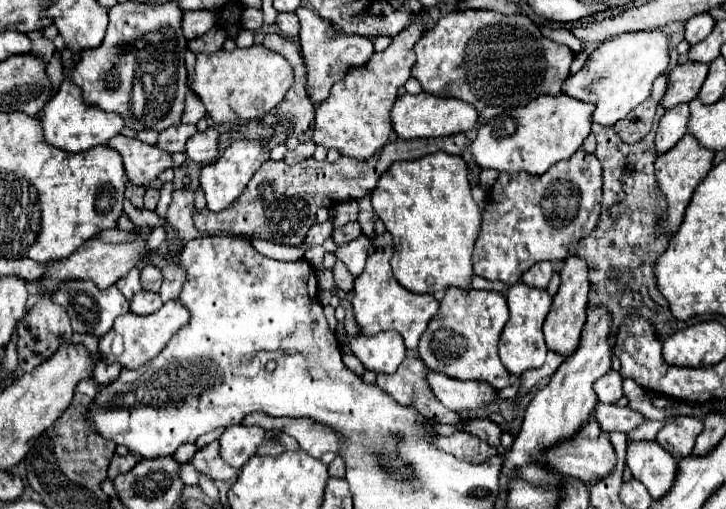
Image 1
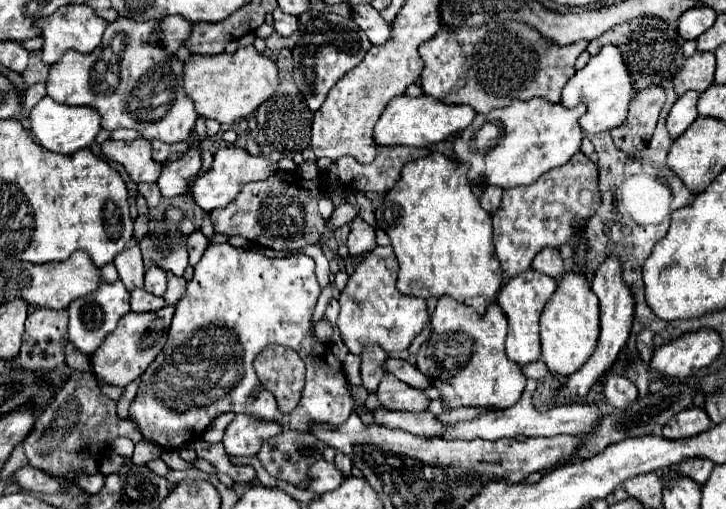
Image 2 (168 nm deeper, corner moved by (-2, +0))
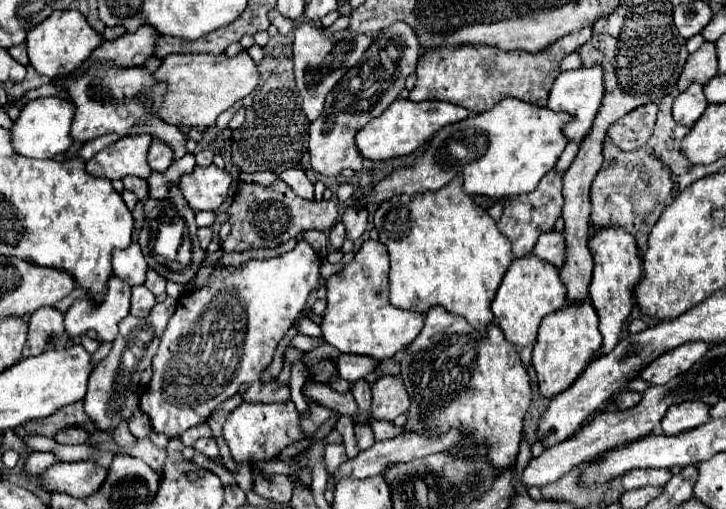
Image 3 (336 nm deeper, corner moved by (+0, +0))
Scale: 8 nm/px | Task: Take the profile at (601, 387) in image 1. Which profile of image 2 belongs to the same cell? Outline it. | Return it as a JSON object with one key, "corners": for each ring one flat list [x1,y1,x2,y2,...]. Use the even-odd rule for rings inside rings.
{"corners":[[616,373,606,375,602,383,602,393,612,407,628,407,638,397,636,385,628,381,624,375,616,375]]}

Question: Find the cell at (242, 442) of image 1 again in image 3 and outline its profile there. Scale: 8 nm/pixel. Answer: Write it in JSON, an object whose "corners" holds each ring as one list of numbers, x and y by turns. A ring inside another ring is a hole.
{"corners":[[292,401,286,403,242,403,236,407,224,423,224,441,236,463,270,461,282,449,304,439,298,425,298,411]]}

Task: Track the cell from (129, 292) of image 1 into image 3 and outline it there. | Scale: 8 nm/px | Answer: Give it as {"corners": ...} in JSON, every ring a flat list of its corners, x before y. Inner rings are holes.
{"corners":[[132,243,130,247,122,251,114,251,112,255,112,267,114,267,114,277,122,279,126,285,142,285,148,265,146,259,138,247,138,243]]}

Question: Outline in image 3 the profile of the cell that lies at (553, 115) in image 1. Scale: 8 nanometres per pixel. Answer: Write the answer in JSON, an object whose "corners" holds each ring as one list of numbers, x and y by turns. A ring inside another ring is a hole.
{"corners":[[502,99,490,111,482,111,470,115,462,123,454,123,438,131,432,141,426,145,428,149,420,159,416,159,414,169,398,169,386,179,382,179,368,196,361,196,354,209,366,209,370,202,381,203,400,195,400,193,422,193,422,191,438,191,446,183,450,183,458,173,462,173,466,181,468,195,486,195,492,199,512,197,520,193,530,193,538,185,538,181,556,165,568,141,562,131,566,123,574,119,566,113,554,113,548,107,534,107,532,103,522,103,518,99],[484,133,488,139,484,145,476,143,476,135],[468,147,476,147,478,155,466,155]]}

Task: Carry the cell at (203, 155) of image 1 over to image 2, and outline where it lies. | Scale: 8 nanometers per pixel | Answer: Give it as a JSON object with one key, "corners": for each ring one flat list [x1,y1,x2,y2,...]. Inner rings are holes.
{"corners":[[200,149,184,153,182,159,170,161,162,165,162,173,158,177,158,187,162,197,178,197,188,191,188,179,196,177,200,173,202,159]]}

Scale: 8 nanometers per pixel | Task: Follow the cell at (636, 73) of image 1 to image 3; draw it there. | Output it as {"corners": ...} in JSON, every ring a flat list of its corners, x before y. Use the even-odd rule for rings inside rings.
{"corners":[[594,65,594,67,580,67,580,69,574,69,574,71,562,71,556,77,556,81,554,81,552,89,550,89,548,107,552,111,572,113,574,121,564,127,564,133,566,133,566,137,570,141,582,141,592,129,594,117,600,111,604,95,606,95,606,87,604,87,604,71,602,71,602,67,598,67,598,65]]}

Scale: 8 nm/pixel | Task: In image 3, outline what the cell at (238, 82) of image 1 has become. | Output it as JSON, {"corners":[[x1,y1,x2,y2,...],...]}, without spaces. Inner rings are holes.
{"corners":[[240,51,232,59,228,55,170,55,154,75,168,83,160,117,166,123,182,123,190,127,214,127,218,115,238,99,250,95,260,81,258,65,248,51]]}

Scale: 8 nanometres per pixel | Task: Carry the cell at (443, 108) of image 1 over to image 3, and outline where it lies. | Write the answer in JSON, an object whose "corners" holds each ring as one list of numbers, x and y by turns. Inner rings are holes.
{"corners":[[396,99,380,117,372,119,358,135,356,147,370,161,384,161,400,155,410,155,420,149,428,139,432,139,442,127,458,123,466,119,470,113,460,105,450,105,444,101,410,101,410,99]]}

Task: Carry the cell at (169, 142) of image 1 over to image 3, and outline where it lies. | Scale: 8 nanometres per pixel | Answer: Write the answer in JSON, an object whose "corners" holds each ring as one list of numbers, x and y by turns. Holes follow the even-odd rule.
{"corners":[[152,139,148,151,148,165,152,167,152,171,166,171,172,165,172,159,174,159,174,151,170,151,166,143]]}

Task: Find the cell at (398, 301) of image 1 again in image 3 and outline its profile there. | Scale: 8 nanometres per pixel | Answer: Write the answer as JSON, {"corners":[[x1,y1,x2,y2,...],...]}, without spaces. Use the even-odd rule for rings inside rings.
{"corners":[[364,241,362,247,356,251,354,259,336,275,332,275,326,281,326,289,328,289,328,307,324,311,324,321,322,321,322,339,330,345,334,345,340,353,354,353,354,355,370,355,376,359,386,359,386,357,394,357,400,349,408,347,418,333,424,327,424,315,422,313,412,313,412,311,404,311,394,307,388,301,388,251,380,241]]}

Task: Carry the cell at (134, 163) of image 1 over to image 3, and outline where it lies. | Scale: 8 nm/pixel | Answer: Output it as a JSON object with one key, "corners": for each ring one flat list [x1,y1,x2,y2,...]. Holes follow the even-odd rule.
{"corners":[[150,135,122,137,120,141,98,151,86,163,86,171,94,177,108,179,124,179,126,175,148,179,148,175,152,175,152,169,146,161,150,141]]}

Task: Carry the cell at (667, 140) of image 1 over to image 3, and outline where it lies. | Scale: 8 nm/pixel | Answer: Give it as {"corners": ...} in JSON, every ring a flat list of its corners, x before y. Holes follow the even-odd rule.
{"corners":[[694,83,674,99,672,115,674,115,676,123,682,123,684,127,692,127,700,119,700,115,704,113,706,107,708,107,708,103,704,99,702,85]]}

